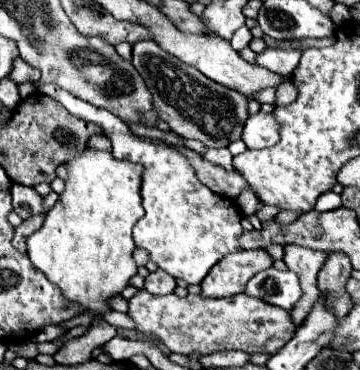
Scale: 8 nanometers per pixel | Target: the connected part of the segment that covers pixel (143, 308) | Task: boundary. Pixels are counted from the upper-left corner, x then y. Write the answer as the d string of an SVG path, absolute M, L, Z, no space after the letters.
M140 290L134 298L130 298L128 313L138 324L138 328L146 334L158 336L170 352L178 354L212 354L218 350L242 350L248 354L264 352L274 354L286 342L294 338L294 322L290 320L290 312L284 308L274 308L264 300L236 294L230 298L202 298L188 294L186 298L178 298L176 294L154 296L146 290Z

